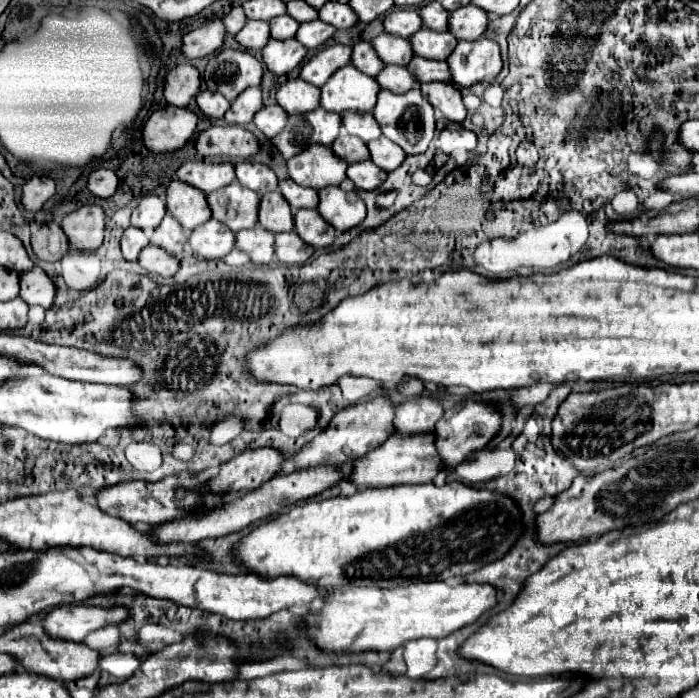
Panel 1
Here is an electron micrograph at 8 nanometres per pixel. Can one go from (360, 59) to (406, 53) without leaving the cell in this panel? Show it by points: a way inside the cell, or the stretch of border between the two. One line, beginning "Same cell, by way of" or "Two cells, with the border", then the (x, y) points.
Two cells, with the border (371, 42), (372, 47), (376, 50), (378, 57), (382, 60), (382, 63), (384, 63), (385, 66)

